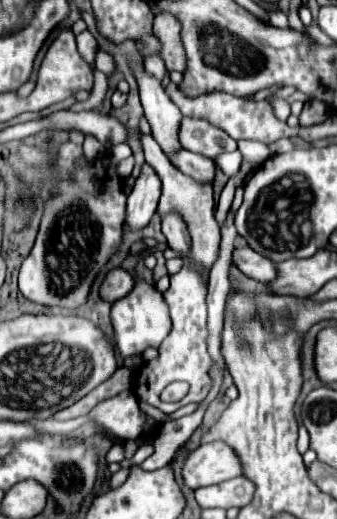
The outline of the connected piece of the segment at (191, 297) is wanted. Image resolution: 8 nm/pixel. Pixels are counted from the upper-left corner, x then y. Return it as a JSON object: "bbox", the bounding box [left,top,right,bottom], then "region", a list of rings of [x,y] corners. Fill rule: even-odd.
{"bbox":[134,268,212,414],"region":[[[182,268],[178,274],[170,276],[170,288],[164,292],[164,300],[170,308],[170,318],[172,318],[172,330],[166,336],[166,340],[162,340],[162,344],[158,346],[158,358],[154,358],[152,362],[146,362],[134,380],[134,396],[138,400],[144,400],[150,406],[160,408],[166,414],[176,412],[178,408],[182,408],[184,404],[190,402],[202,402],[212,386],[210,380],[210,368],[212,368],[212,358],[206,350],[206,338],[208,338],[208,328],[206,328],[206,278],[202,278],[198,272],[190,270],[190,268]],[[184,380],[190,384],[190,392],[174,404],[162,404],[160,400],[160,392],[172,384]]]}

